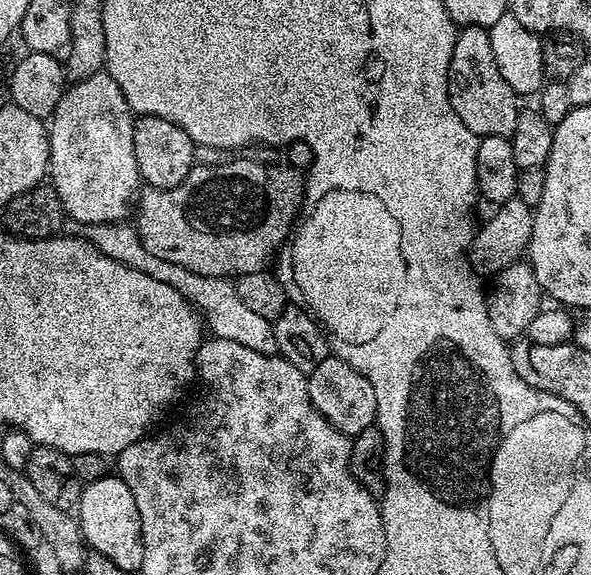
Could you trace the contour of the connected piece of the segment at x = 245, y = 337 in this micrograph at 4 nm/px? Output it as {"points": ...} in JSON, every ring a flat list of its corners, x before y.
{"points":[[69,219,64,222,64,232,68,236,83,237,111,259,116,259,127,267,133,267,134,270,142,271,144,275,160,280,161,283,168,283,190,301,214,336,233,339,242,346,252,348,267,356,278,354,274,324,262,318,261,315,255,314,238,298,235,284,230,278,197,275,196,272,181,267,180,264,171,263,161,259,160,256,153,255,141,243,134,226,127,223,81,224,80,221]]}

